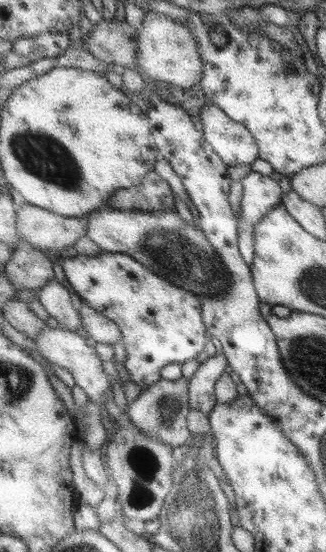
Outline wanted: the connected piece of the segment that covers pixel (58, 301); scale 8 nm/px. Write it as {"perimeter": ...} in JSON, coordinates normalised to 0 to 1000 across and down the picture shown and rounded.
{"perimeter":[[[172,505],[110,527],[120,547],[156,574],[156,583],[209,598],[258,594],[248,565],[221,551],[221,533],[202,518],[190,518]]]}

